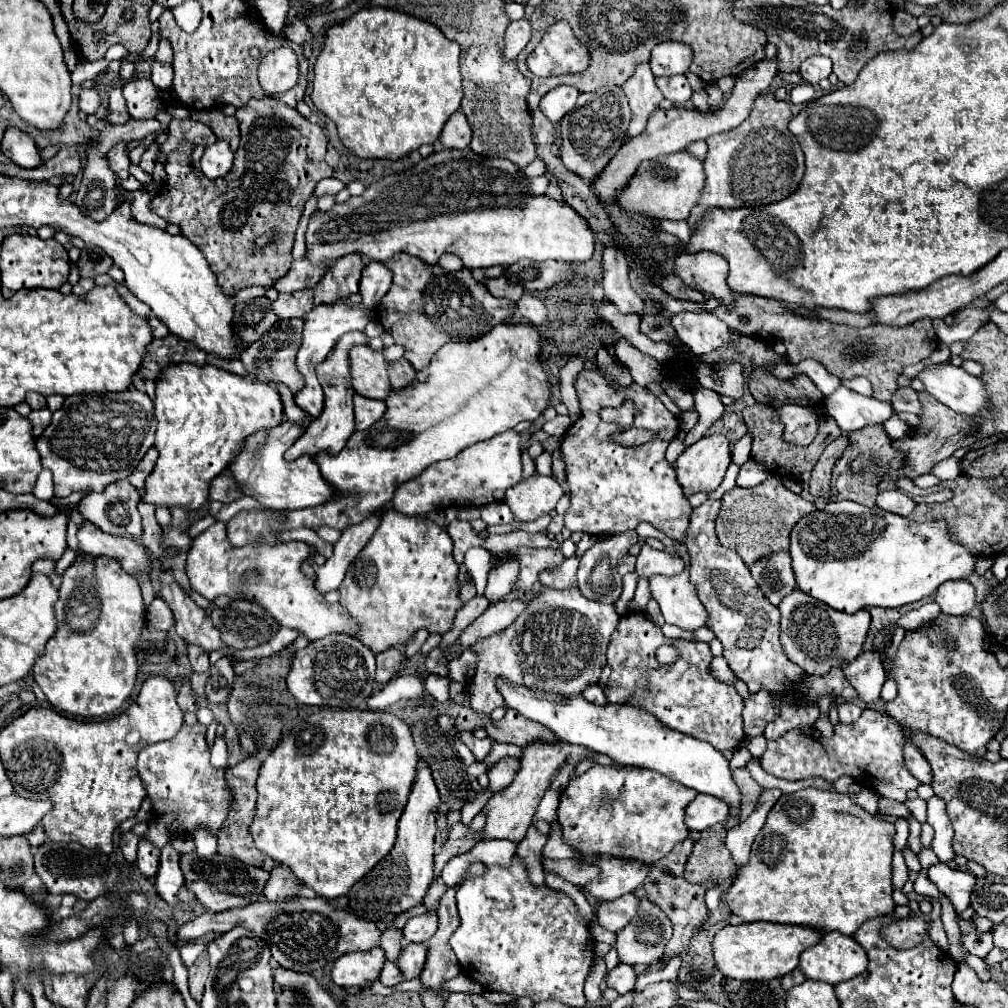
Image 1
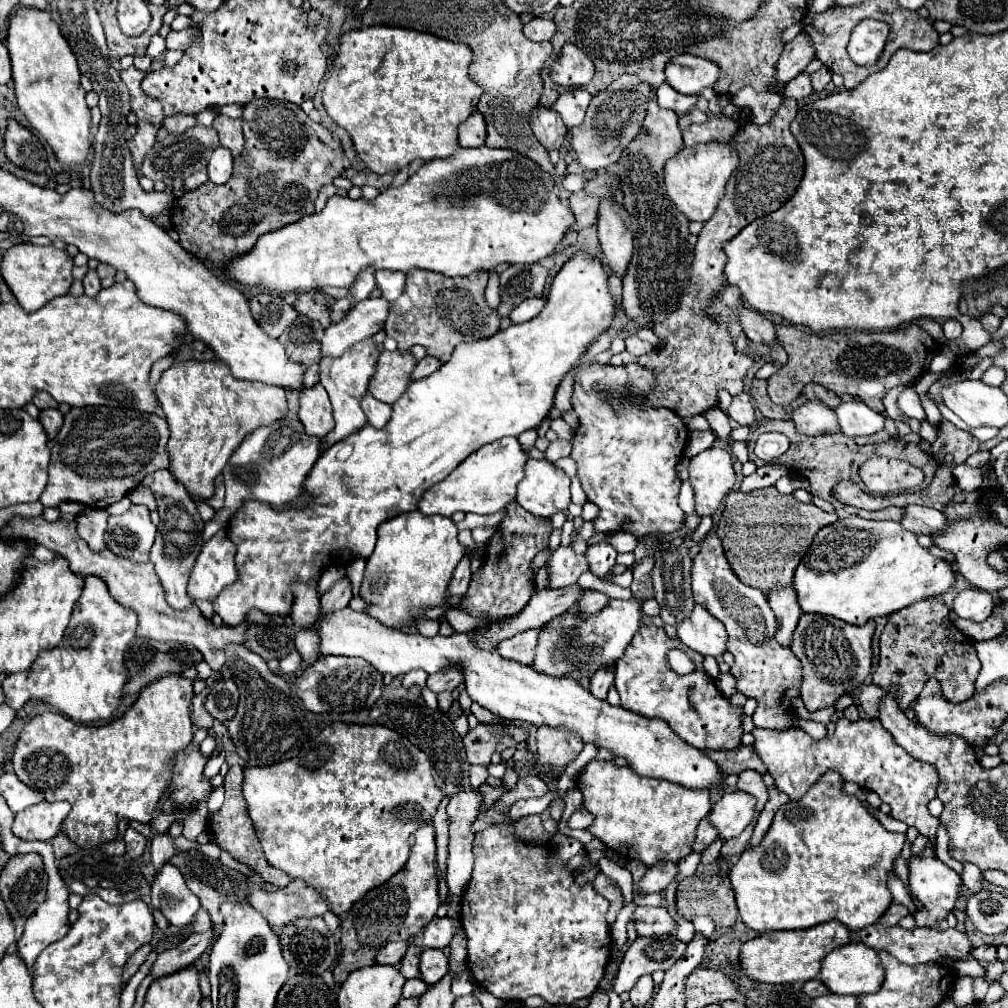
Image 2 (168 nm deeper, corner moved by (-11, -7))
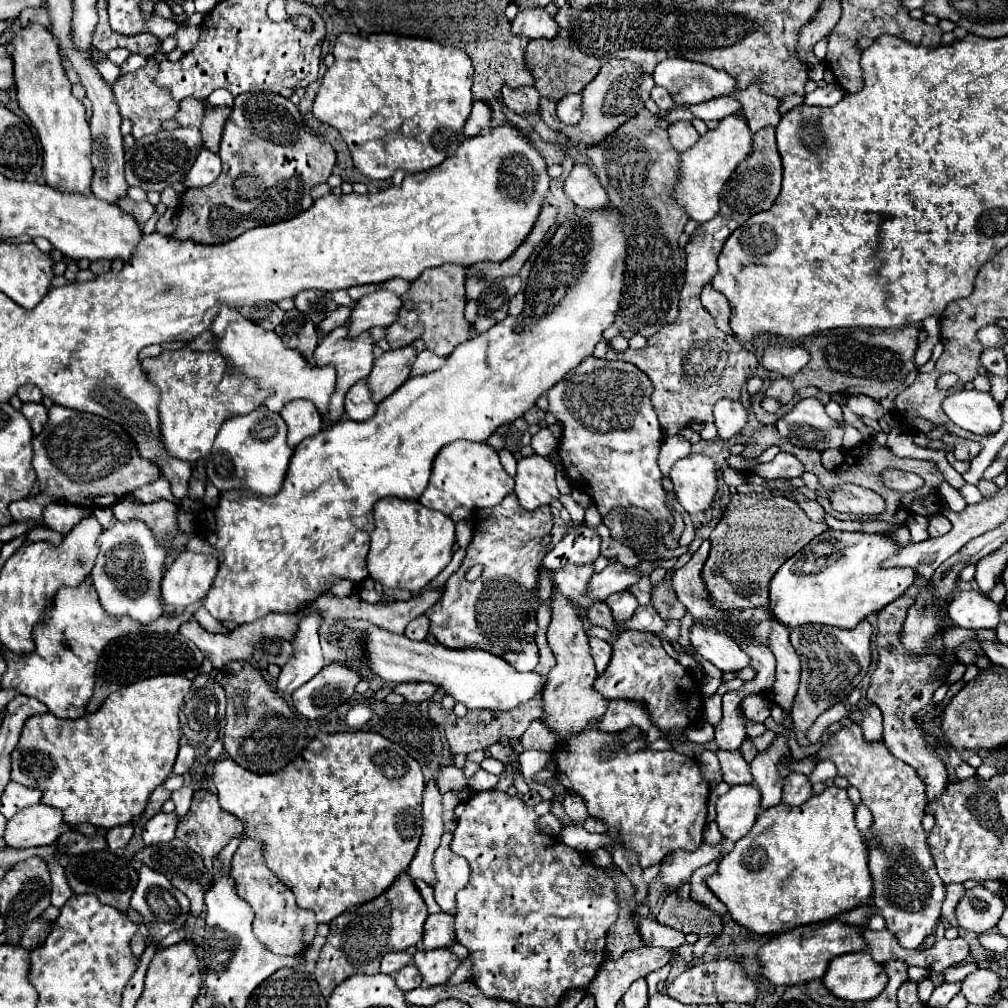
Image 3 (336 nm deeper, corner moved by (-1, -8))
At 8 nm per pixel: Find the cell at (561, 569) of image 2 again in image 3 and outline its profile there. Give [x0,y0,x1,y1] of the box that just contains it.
[552,565,594,609]

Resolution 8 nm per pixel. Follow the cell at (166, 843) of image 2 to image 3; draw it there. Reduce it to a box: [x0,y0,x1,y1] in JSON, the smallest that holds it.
[142,813,176,845]

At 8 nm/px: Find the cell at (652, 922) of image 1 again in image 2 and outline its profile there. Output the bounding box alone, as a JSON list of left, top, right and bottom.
[614,936,686,994]

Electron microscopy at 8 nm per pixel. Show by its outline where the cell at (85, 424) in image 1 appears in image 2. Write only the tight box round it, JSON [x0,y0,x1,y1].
[40,406,170,508]

